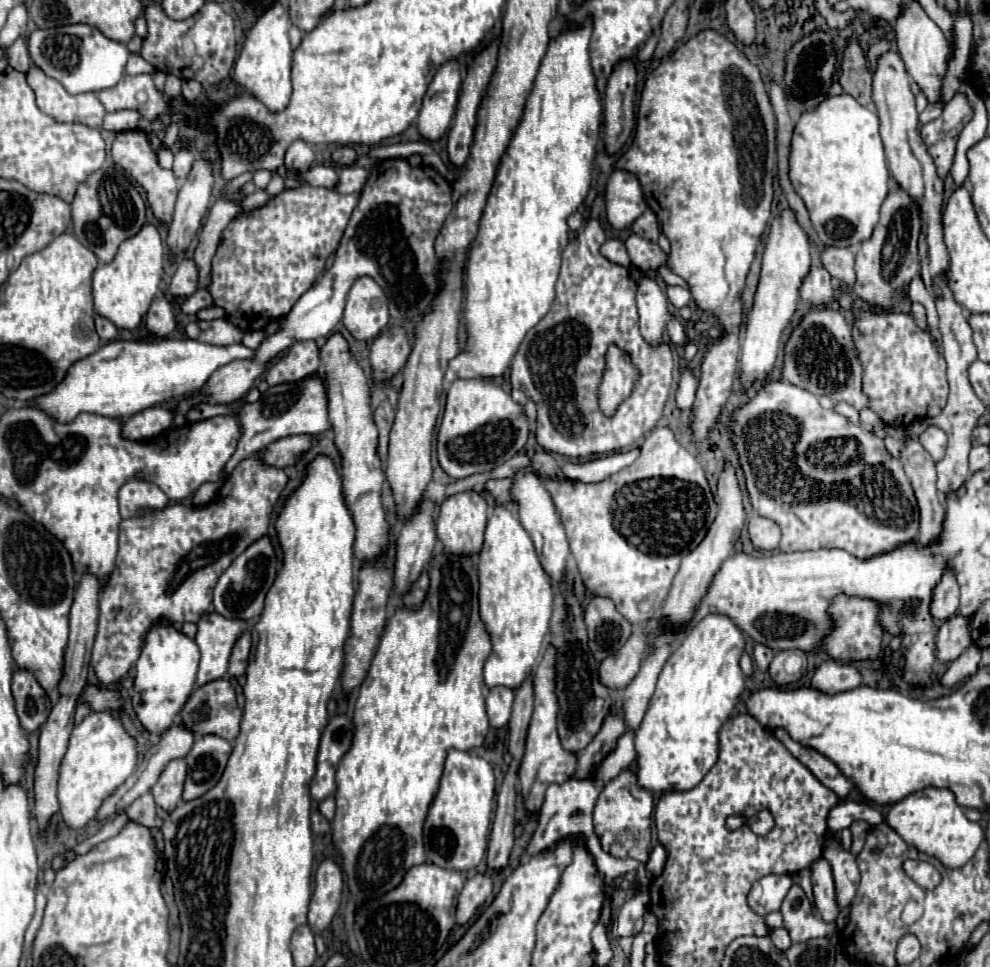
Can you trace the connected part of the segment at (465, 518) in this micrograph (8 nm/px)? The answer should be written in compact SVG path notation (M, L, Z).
M466 491L466 493L458 493L448 497L442 507L440 507L440 515L436 519L436 533L438 539L444 545L444 553L450 555L476 555L482 549L484 543L484 529L486 529L486 501L474 493L474 491Z

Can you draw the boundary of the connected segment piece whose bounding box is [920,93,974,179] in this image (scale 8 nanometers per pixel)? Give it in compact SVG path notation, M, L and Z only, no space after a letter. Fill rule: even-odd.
M956 93L938 119L920 127L920 137L926 145L928 155L934 159L940 179L948 175L954 161L958 135L964 125L972 119L972 115L974 111L968 103L968 97L964 93Z

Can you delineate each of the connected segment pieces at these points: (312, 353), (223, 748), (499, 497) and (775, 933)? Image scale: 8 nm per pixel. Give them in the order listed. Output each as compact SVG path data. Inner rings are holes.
M296 341L288 349L288 353L268 369L266 381L268 381L268 385L294 383L304 377L316 375L320 371L320 367L322 367L322 363L318 359L316 341Z
M204 735L186 755L188 775L182 799L192 801L210 791L222 777L232 745L218 735Z
M508 477L508 479L488 479L486 485L484 485L484 489L494 497L494 501L498 505L506 505L508 501L514 501L512 495L510 495L512 483L514 483L512 477Z
M784 927L780 929L770 929L770 939L772 943L780 949L780 951L786 951L790 947L790 937L784 937ZM786 943L786 945L784 945Z

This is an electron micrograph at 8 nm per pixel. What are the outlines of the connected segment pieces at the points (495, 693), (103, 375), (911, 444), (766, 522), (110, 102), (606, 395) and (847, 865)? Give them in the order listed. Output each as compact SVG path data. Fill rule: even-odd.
M492 687L486 697L486 713L490 719L490 725L494 729L500 729L510 719L510 709L514 701L514 691L508 687Z
M166 337L150 343L110 341L94 355L74 363L66 379L50 395L42 395L42 399L34 399L34 403L42 403L46 411L54 411L54 415L58 415L58 419L66 419L66 423L82 411L128 419L138 411L160 405L162 401L198 393L218 367L236 359L254 359L254 355L256 351L244 347L242 343L216 347L188 337Z
M908 439L904 443L904 447L900 451L900 461L904 465L908 479L912 481L912 489L916 493L918 507L920 507L918 539L920 539L920 543L932 543L938 537L938 531L942 531L942 515L944 515L944 507L942 507L942 501L936 491L936 463L934 463L934 459L930 459L930 453L918 443L918 439Z
M754 515L748 523L748 533L756 549L760 551L774 551L780 543L780 527L772 519Z
M152 73L142 75L124 75L118 85L110 89L102 89L96 93L102 101L106 111L120 111L120 109L138 109L146 115L148 121L154 121L160 113L166 113L164 95L154 85Z
M610 347L606 355L606 371L604 371L602 387L598 389L600 407L606 415L612 415L618 403L630 397L636 377L638 373L634 371L634 365L630 363L630 359L626 359L626 355L618 351L618 347Z
M830 837L824 845L822 857L828 859L834 875L834 885L836 885L836 903L840 909L848 907L856 895L858 883L860 883L860 871L856 865L856 857L846 851L836 837Z

